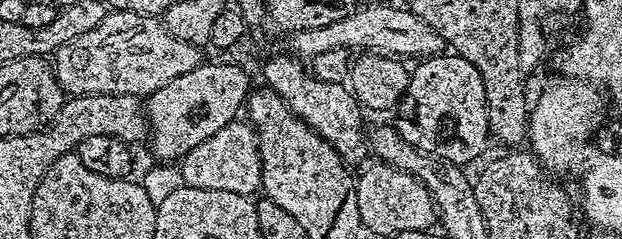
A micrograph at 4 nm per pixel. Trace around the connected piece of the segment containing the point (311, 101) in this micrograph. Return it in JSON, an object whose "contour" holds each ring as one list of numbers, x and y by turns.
{"contour":[[295,57,276,58,264,70,264,78,269,87,276,91,278,96,322,140,326,140,338,152,338,156,346,164,360,162,364,157,368,158,369,143,366,141,366,129,360,120,362,107,356,100,356,95,345,83,326,84,313,78,311,73,306,69,303,61]]}

